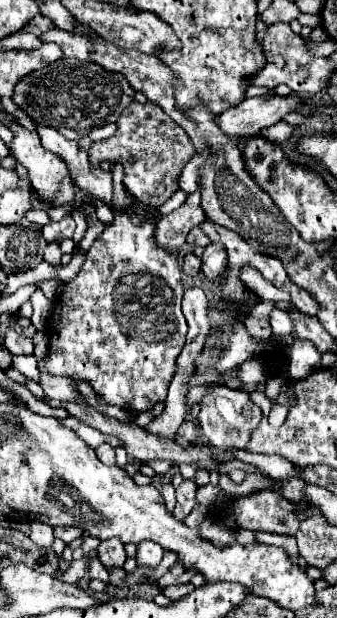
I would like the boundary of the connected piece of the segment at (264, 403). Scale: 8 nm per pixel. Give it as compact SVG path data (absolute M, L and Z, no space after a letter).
M259 383L257 389L249 395L249 399L253 399L253 403L263 411L263 425L267 425L267 415L271 411L271 399L265 395L265 383Z

